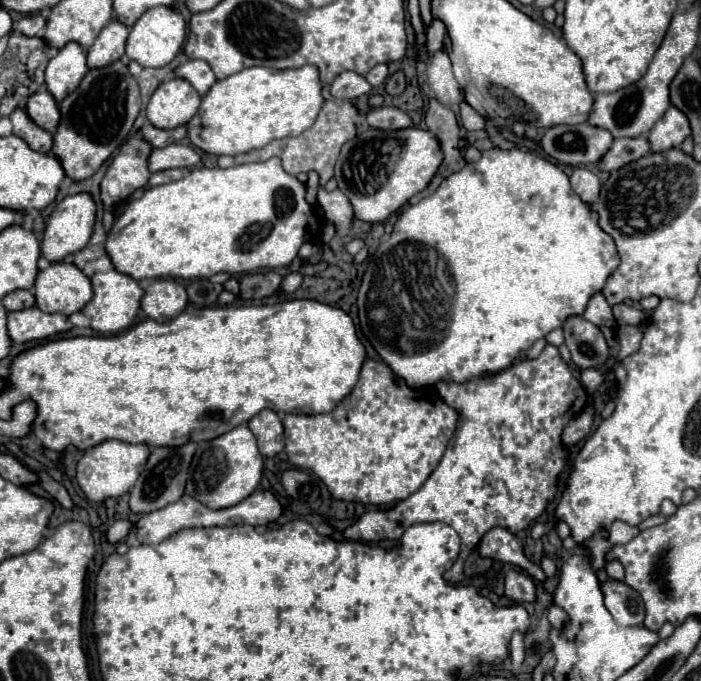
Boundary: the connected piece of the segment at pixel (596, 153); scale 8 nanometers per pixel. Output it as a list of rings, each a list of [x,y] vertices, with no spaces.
[[[589,123],[557,125],[547,129],[541,139],[543,151],[565,165],[597,165],[611,143],[609,131]]]

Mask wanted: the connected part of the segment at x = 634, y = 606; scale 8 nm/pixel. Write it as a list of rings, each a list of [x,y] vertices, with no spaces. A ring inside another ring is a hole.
[[[621,581],[603,583],[605,607],[615,617],[615,621],[623,627],[641,625],[645,619],[645,607],[641,595]]]

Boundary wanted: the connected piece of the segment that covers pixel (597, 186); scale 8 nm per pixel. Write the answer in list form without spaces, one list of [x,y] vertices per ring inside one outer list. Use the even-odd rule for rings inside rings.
[[[577,167],[571,173],[571,187],[573,191],[585,201],[585,203],[593,203],[601,191],[601,183],[597,179],[597,175],[585,167]]]

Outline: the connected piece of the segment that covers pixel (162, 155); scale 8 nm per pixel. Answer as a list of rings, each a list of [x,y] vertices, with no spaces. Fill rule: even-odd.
[[[173,143],[163,149],[153,149],[149,159],[149,169],[155,173],[171,167],[195,167],[197,163],[201,163],[201,157],[193,147]]]

